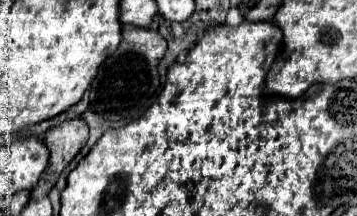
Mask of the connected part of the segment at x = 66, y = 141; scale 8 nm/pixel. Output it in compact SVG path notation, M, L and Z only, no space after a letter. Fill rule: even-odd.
M75 116L47 130L45 144L49 148L49 164L45 168L45 174L41 176L41 182L31 190L33 200L41 200L51 192L59 174L85 146L87 136L89 136L89 126L83 120L83 116Z

